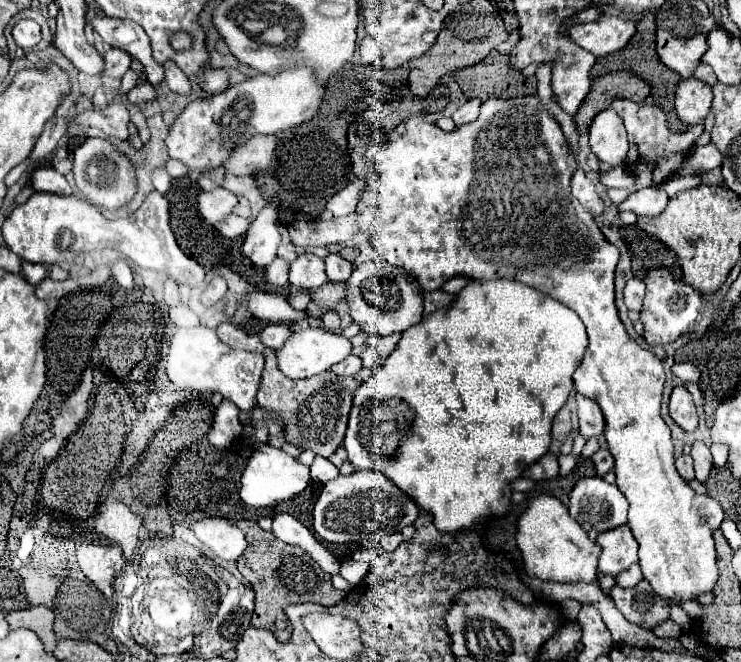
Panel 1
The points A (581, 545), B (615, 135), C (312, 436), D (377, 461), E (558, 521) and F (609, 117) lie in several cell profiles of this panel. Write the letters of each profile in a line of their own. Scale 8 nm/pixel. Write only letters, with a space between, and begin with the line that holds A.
A E
B F
C
D

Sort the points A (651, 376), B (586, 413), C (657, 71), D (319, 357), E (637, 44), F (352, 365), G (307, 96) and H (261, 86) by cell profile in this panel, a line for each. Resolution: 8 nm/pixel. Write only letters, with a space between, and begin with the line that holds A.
A
B
C E
D
F
G H

